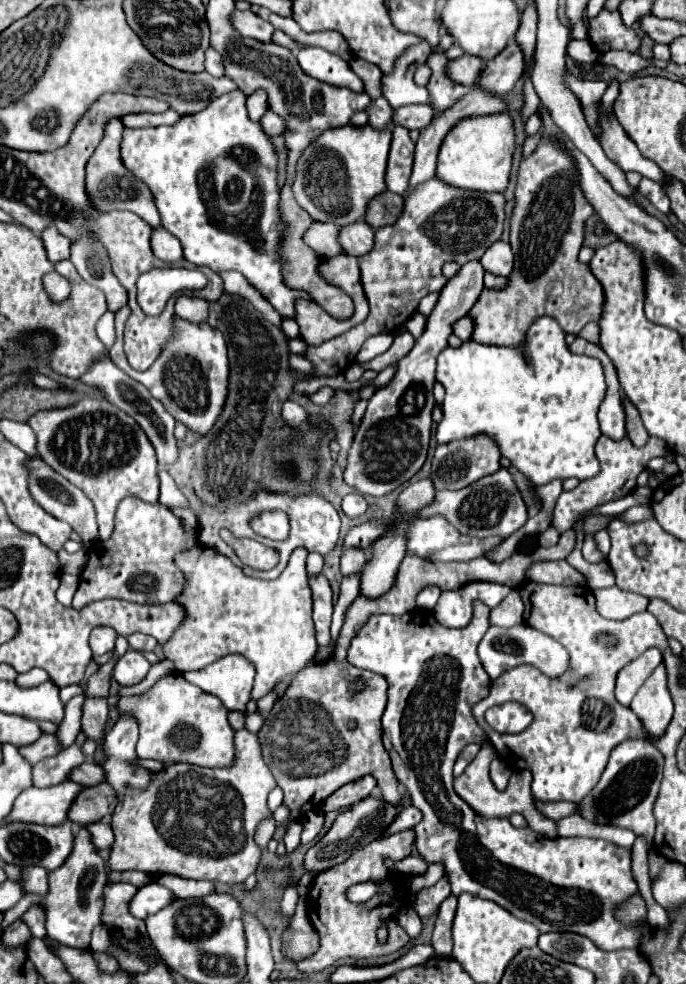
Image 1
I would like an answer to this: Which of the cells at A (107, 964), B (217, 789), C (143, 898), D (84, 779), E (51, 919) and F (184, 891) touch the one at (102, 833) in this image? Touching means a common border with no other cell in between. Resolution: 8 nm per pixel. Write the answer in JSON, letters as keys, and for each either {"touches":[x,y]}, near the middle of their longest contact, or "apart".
{"A":"apart","B":{"touches":[113,833]},"C":"apart","D":"apart","E":{"touches":[89,839]},"F":"apart"}

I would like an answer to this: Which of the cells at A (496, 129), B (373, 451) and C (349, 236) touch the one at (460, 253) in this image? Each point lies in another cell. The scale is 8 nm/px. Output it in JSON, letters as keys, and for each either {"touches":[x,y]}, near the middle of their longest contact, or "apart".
{"A":{"touches":[466,189]},"B":{"touches":[469,261]},"C":{"touches":[372,246]}}

